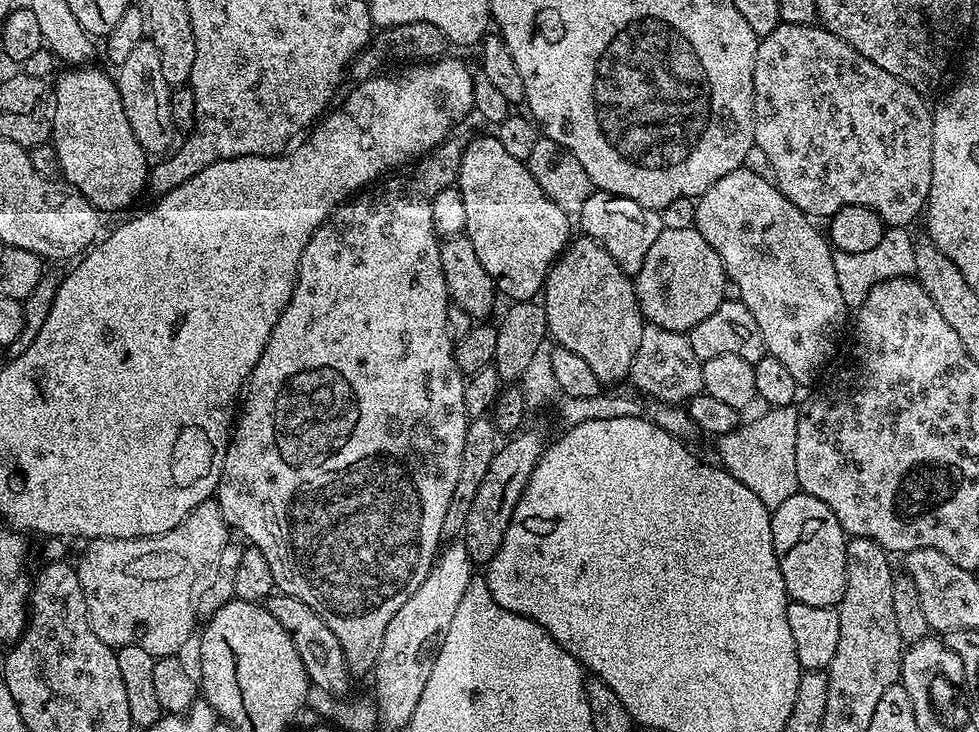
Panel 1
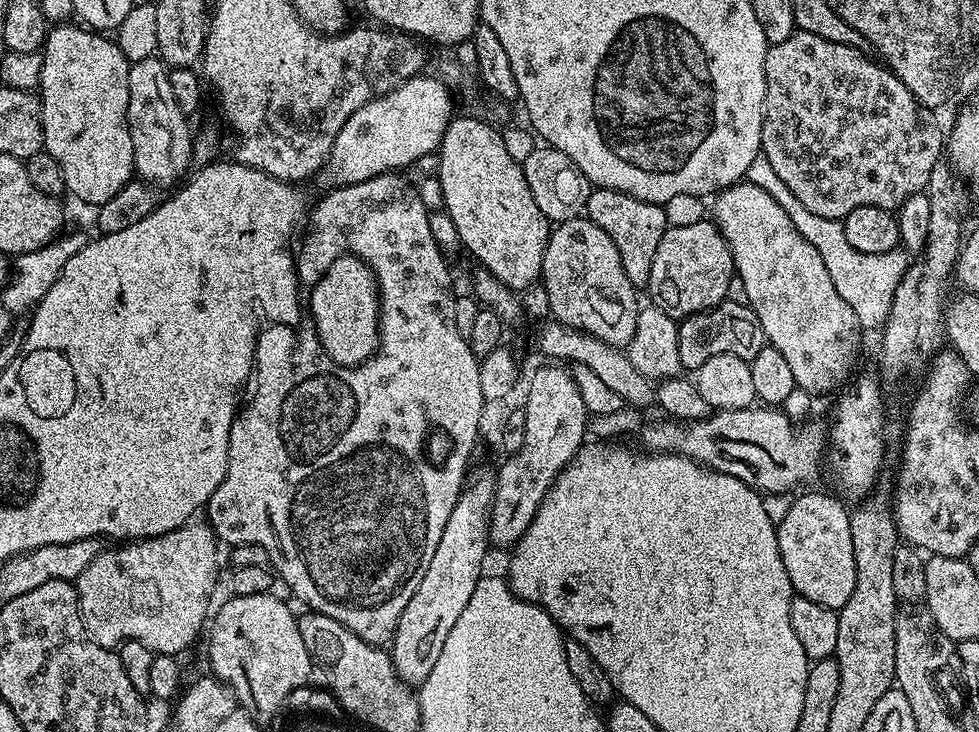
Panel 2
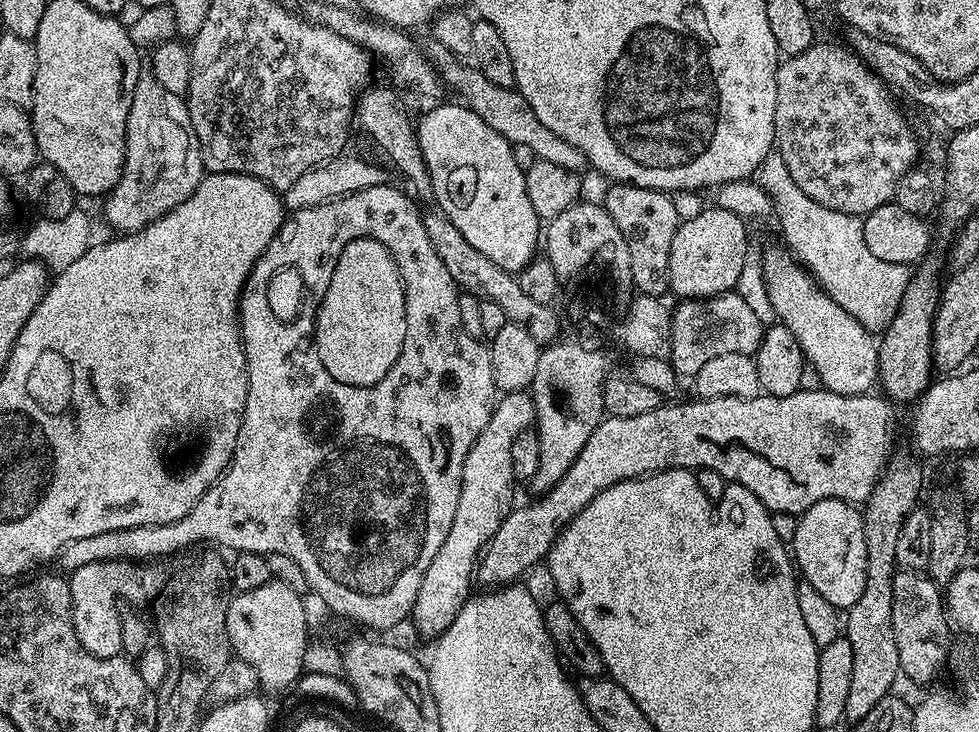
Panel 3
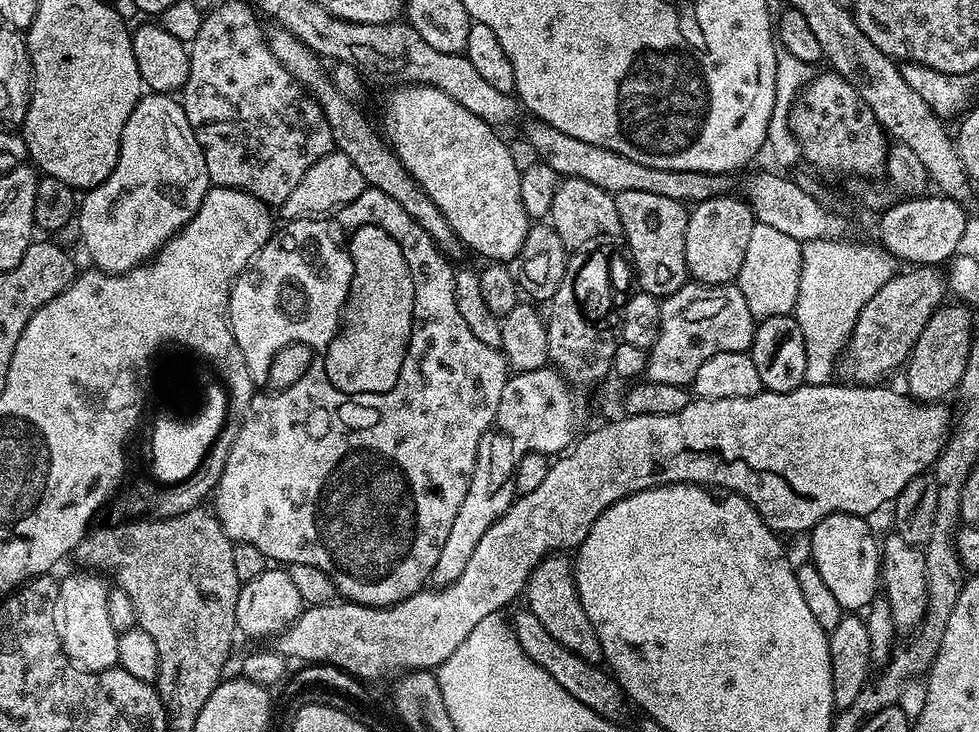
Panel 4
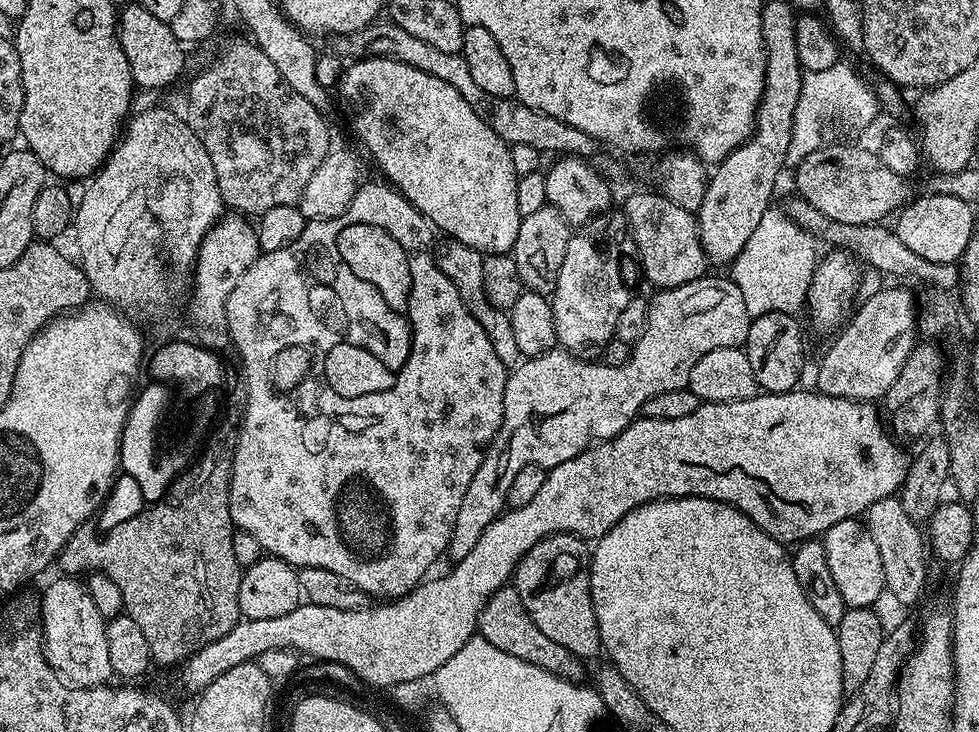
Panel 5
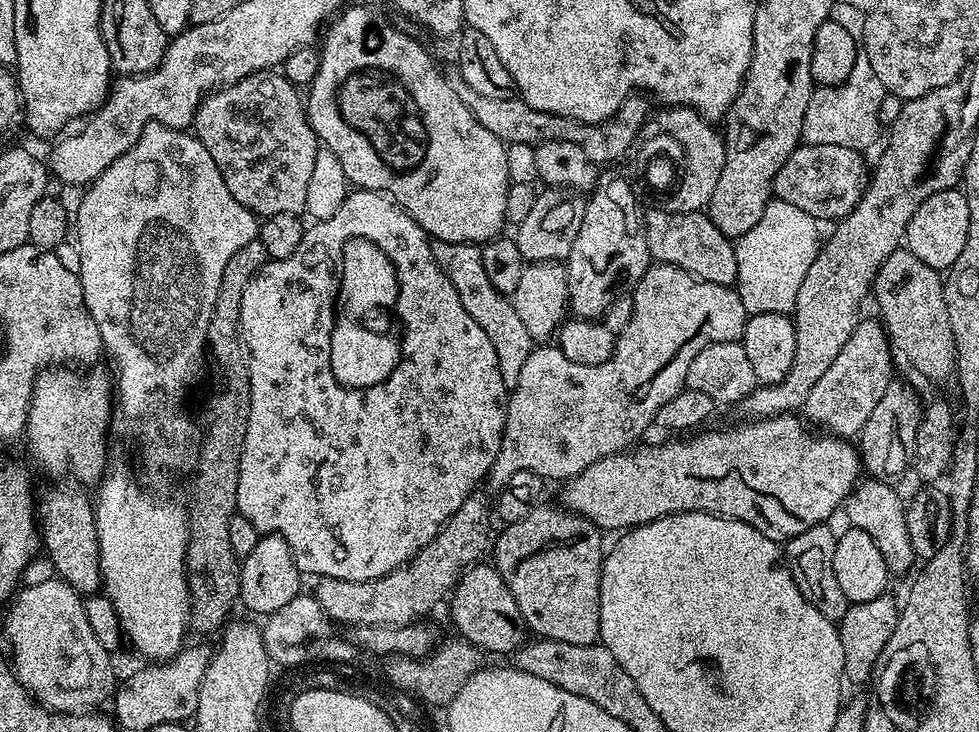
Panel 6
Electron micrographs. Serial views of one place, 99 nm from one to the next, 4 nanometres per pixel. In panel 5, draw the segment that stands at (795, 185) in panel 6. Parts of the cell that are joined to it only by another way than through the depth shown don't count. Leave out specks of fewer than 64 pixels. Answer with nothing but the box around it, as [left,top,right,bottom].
[794,146,908,225]

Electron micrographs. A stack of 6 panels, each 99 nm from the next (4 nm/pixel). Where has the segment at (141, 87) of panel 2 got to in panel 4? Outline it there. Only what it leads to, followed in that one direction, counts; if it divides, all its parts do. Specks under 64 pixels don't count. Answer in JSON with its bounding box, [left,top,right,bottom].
[78,94,210,274]

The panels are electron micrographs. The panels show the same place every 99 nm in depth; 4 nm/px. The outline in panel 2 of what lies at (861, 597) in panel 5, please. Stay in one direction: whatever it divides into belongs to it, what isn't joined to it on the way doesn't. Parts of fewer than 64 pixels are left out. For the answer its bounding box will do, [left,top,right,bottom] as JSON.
[776,492,856,610]

